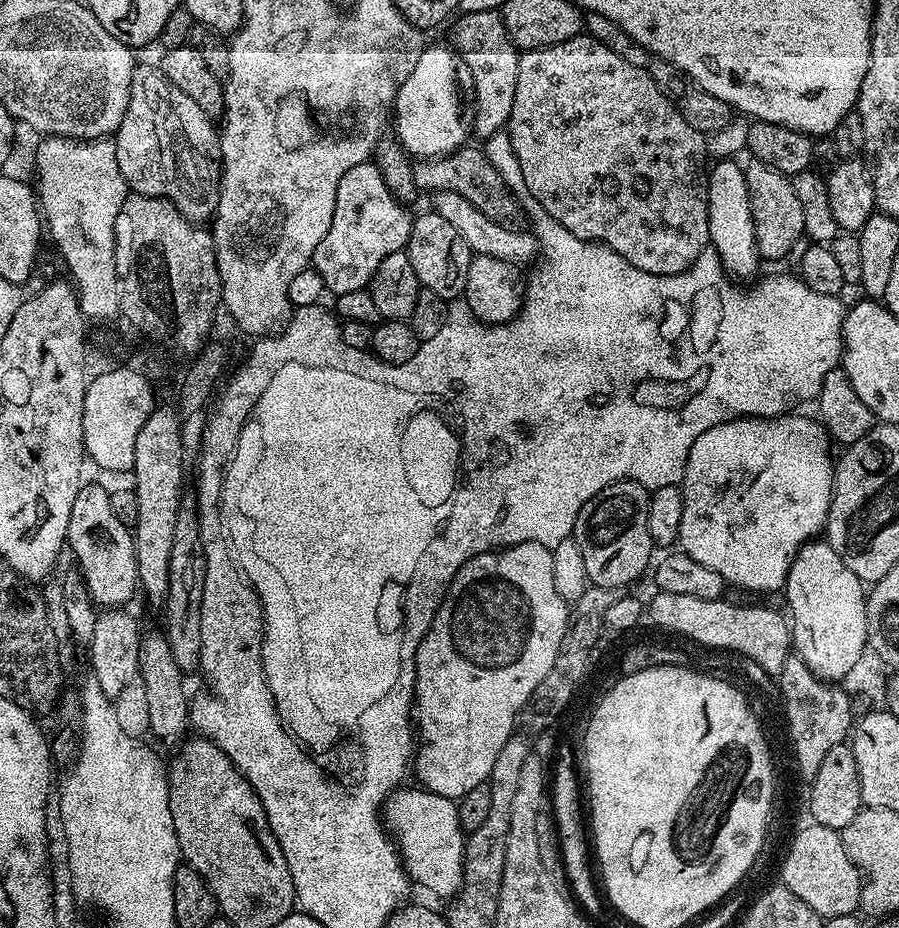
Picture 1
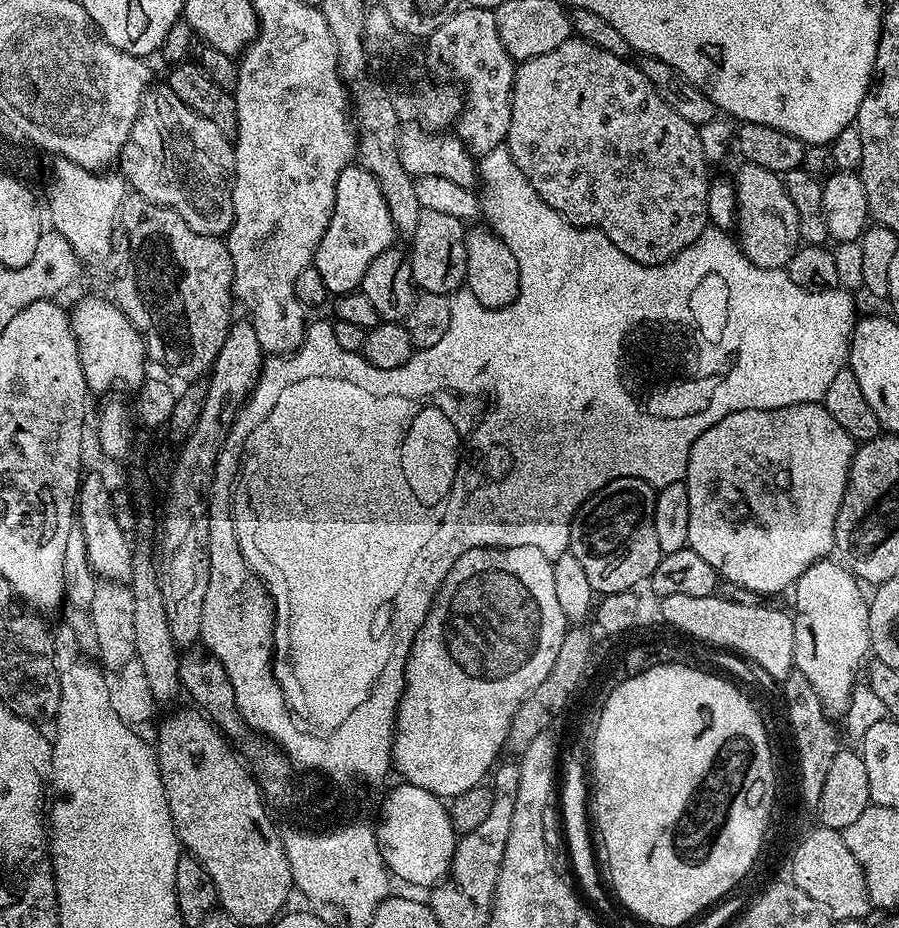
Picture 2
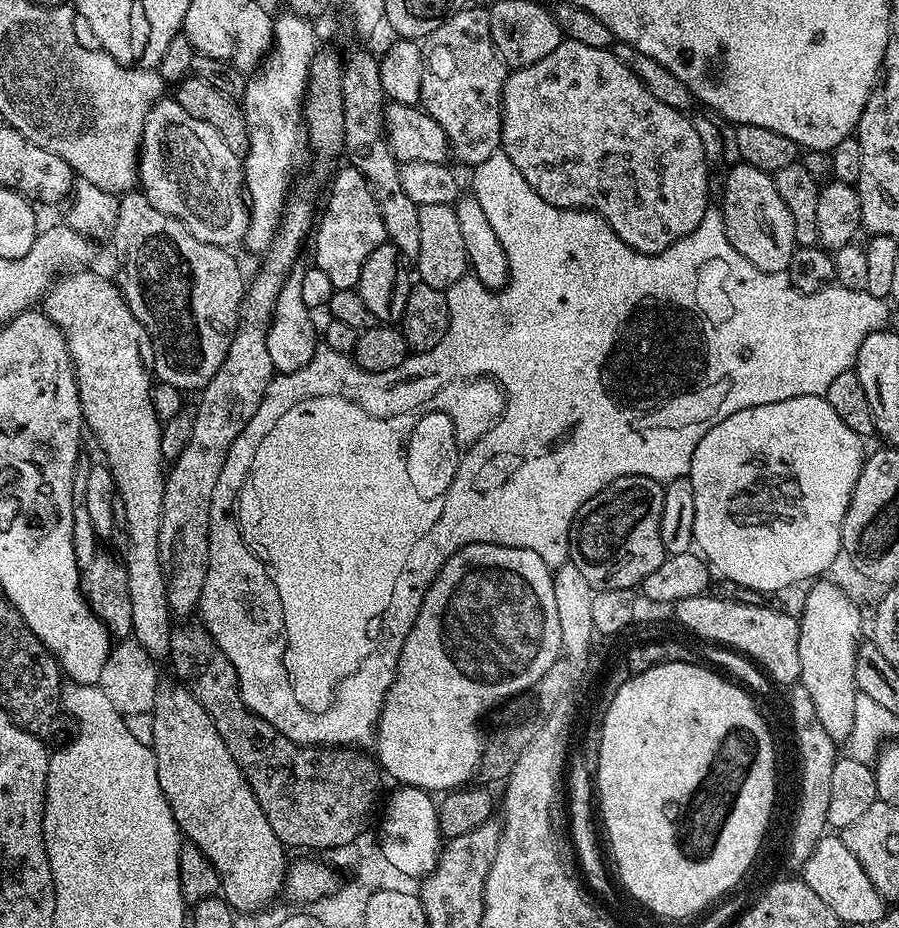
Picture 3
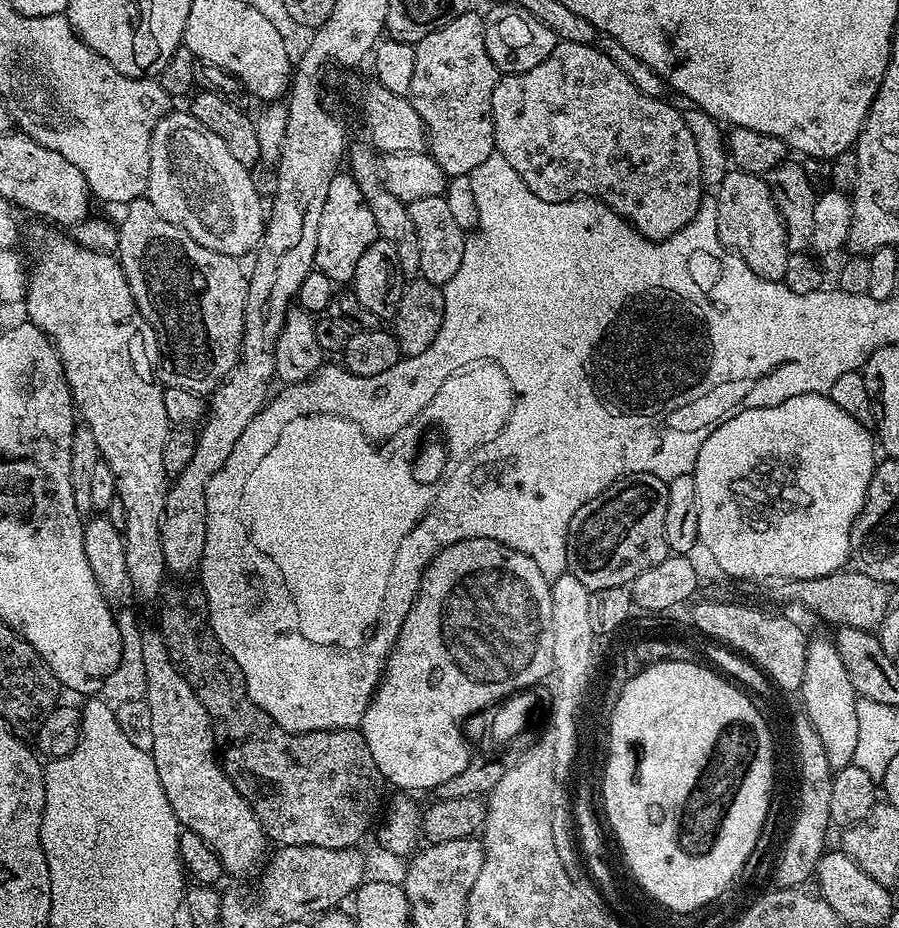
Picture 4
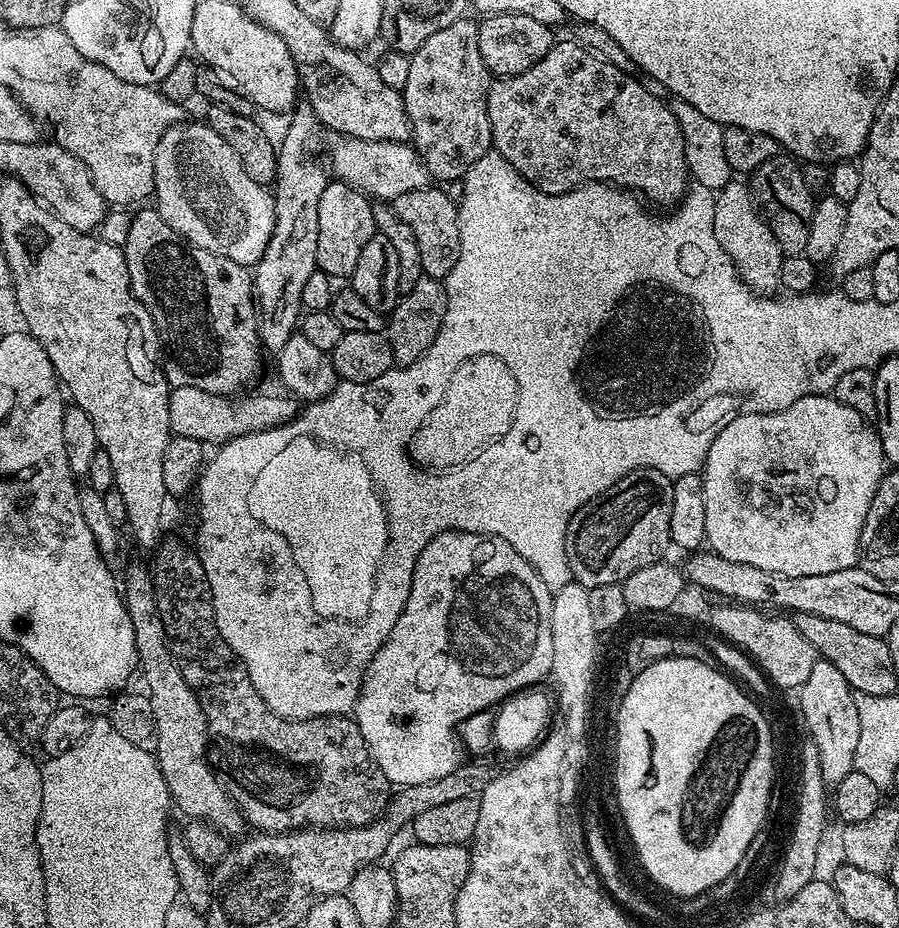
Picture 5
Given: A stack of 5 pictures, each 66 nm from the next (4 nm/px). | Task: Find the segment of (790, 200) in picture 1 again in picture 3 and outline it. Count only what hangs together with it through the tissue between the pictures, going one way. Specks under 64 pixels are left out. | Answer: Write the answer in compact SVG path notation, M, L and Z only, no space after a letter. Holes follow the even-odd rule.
M743 162L736 165L724 176L724 197L718 201L721 216L724 217L724 229L726 238L742 258L746 258L758 270L763 272L787 272L790 266L790 258L797 250L796 223L786 210L786 202L782 202L782 194L778 194L778 186L773 173L758 170L758 166L750 166Z

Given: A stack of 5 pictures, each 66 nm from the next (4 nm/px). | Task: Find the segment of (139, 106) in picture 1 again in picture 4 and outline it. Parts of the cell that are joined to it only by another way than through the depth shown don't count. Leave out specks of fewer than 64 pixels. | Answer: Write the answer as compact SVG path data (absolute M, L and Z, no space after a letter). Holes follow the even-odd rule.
M169 111L154 126L150 138L150 178L146 198L158 210L166 222L178 226L194 242L206 246L210 250L218 250L218 254L244 258L251 253L264 238L266 223L266 200L260 197L256 184L252 181L253 173L226 147L226 142L214 134L214 130L206 130L187 111Z

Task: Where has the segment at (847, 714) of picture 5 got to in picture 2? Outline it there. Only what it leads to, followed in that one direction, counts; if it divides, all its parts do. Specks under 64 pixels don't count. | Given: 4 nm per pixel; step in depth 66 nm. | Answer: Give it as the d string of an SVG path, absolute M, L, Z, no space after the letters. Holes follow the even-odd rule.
M825 558L814 562L796 579L796 612L792 616L794 622L794 662L795 671L802 675L814 686L814 694L822 702L822 706L833 718L843 717L850 706L850 694L858 683L856 671L865 663L864 655L869 655L868 643L868 600L861 581L857 580L843 563L835 559Z

